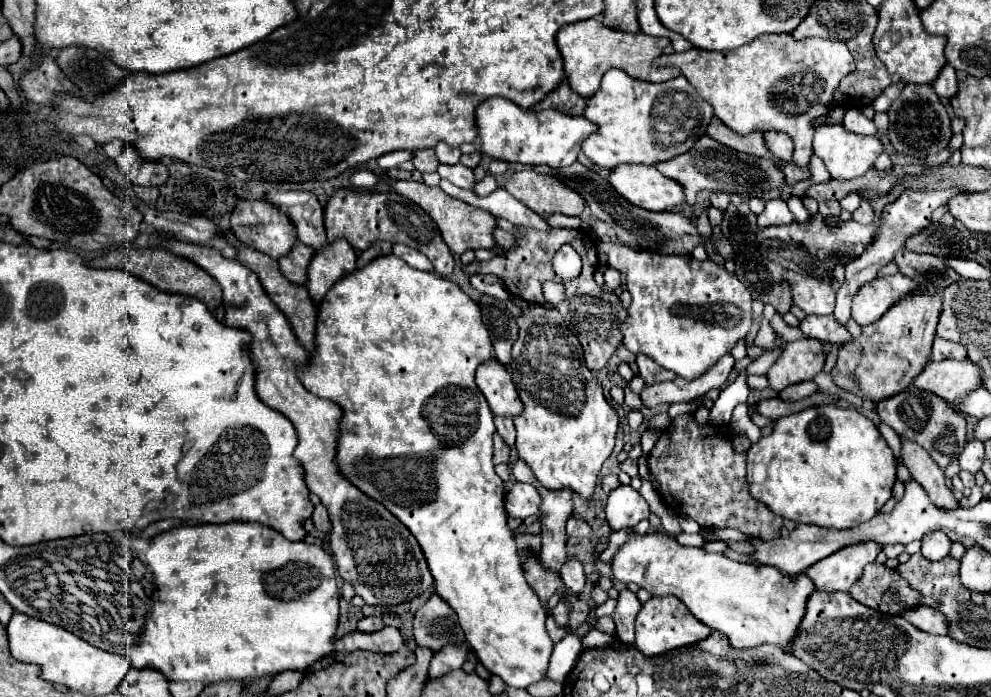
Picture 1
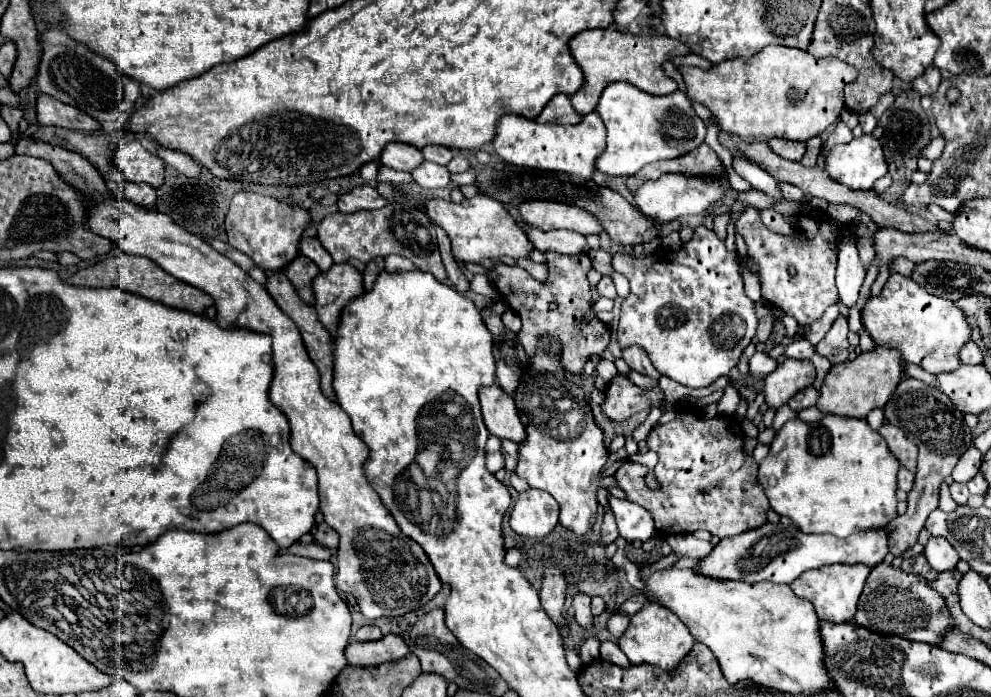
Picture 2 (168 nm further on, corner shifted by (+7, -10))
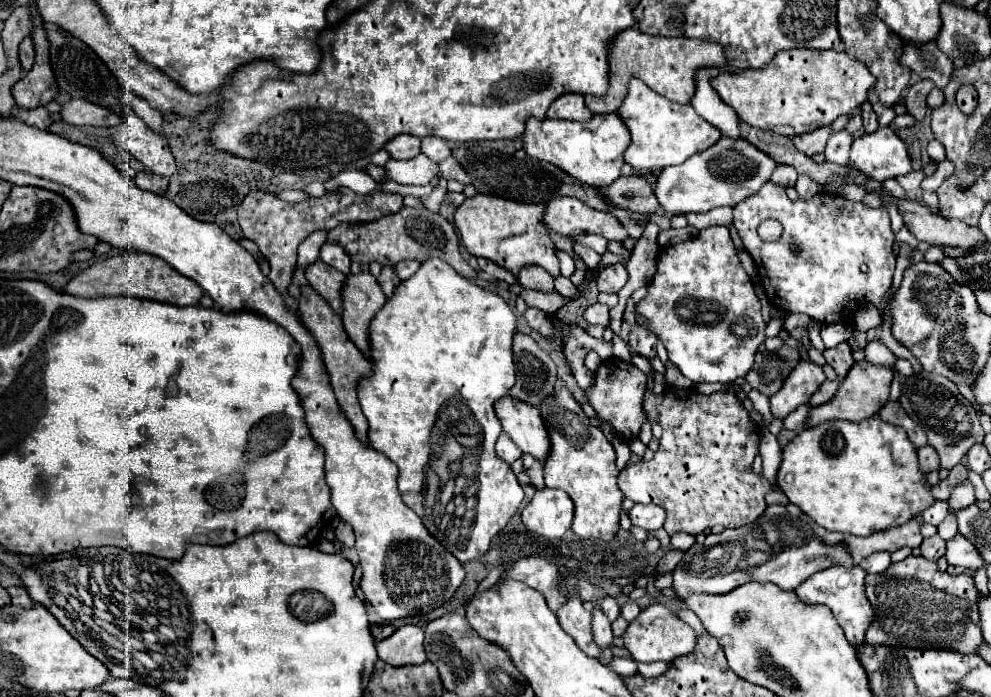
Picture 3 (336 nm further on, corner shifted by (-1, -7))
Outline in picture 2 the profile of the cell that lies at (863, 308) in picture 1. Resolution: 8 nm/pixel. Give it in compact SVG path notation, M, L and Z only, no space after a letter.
M897 272L889 276L883 292L865 304L863 326L879 346L899 350L907 362L913 362L931 374L957 370L961 366L959 350L971 340L967 314L955 306L953 300L929 294L913 278Z

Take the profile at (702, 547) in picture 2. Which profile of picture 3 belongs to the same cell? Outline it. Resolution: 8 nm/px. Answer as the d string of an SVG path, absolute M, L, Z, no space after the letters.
M669 549L669 551L663 555L663 559L659 561L659 565L657 565L659 573L665 573L665 571L671 571L673 567L677 567L677 563L683 559L683 555L685 555L685 551Z

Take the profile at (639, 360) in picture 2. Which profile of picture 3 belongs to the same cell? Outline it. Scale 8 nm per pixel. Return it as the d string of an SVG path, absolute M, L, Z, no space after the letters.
M635 325L633 327L633 331L629 335L629 347L637 355L643 355L647 359L655 359L657 357L657 351L655 351L657 337L651 331L647 331L645 327L641 327L641 325Z

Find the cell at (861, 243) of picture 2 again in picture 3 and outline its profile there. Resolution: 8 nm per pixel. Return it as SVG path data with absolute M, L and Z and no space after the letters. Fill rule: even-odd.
M769 181L765 183L765 187L761 187L761 191L733 207L733 223L745 249L749 251L759 269L765 295L781 311L807 313L813 321L821 325L839 323L845 321L861 303L871 301L877 307L885 291L891 287L895 271L895 257L891 253L891 245L895 235L889 225L889 213L883 209L867 209L861 201L855 203L843 197L829 197L829 193L825 191L817 193L807 201L789 201L785 189ZM765 219L781 221L783 233L777 241L763 241L757 235L757 227ZM791 243L799 245L797 255L791 251Z

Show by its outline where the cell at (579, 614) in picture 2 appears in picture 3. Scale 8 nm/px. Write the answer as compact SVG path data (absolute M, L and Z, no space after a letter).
M597 607L593 611L593 621L591 621L591 627L593 627L593 639L595 643L605 649L611 645L611 639L613 639L613 633L611 633L611 621L605 617L605 613Z

